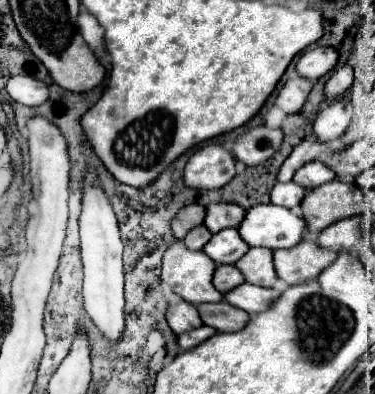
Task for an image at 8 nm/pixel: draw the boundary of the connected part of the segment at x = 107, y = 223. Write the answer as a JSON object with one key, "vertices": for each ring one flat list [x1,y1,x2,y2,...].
{"vertices":[[85,188,81,198,81,216,79,216,79,232,81,232,81,256,85,268,85,282,83,282,83,302,85,312,99,328,99,332,111,342,119,342,125,330,125,300,123,300,123,264,121,252,123,242,119,238,117,216,109,204,109,196,101,192,101,188]]}

